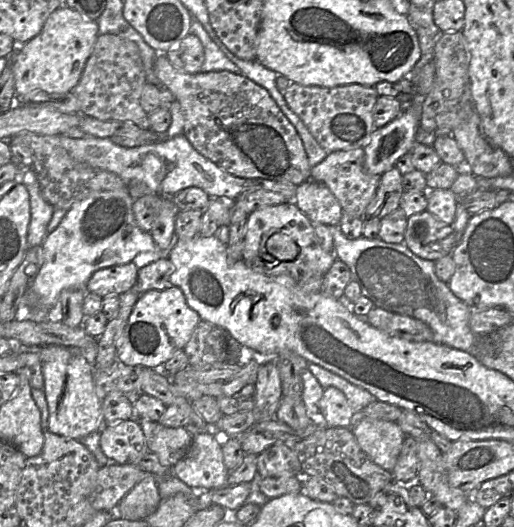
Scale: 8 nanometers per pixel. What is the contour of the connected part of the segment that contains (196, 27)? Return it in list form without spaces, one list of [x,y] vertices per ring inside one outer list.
[[[193,17],[189,33],[200,40],[204,49],[204,62],[200,72],[228,71],[237,75],[242,74],[240,69],[225,56],[210,38],[203,25]]]

